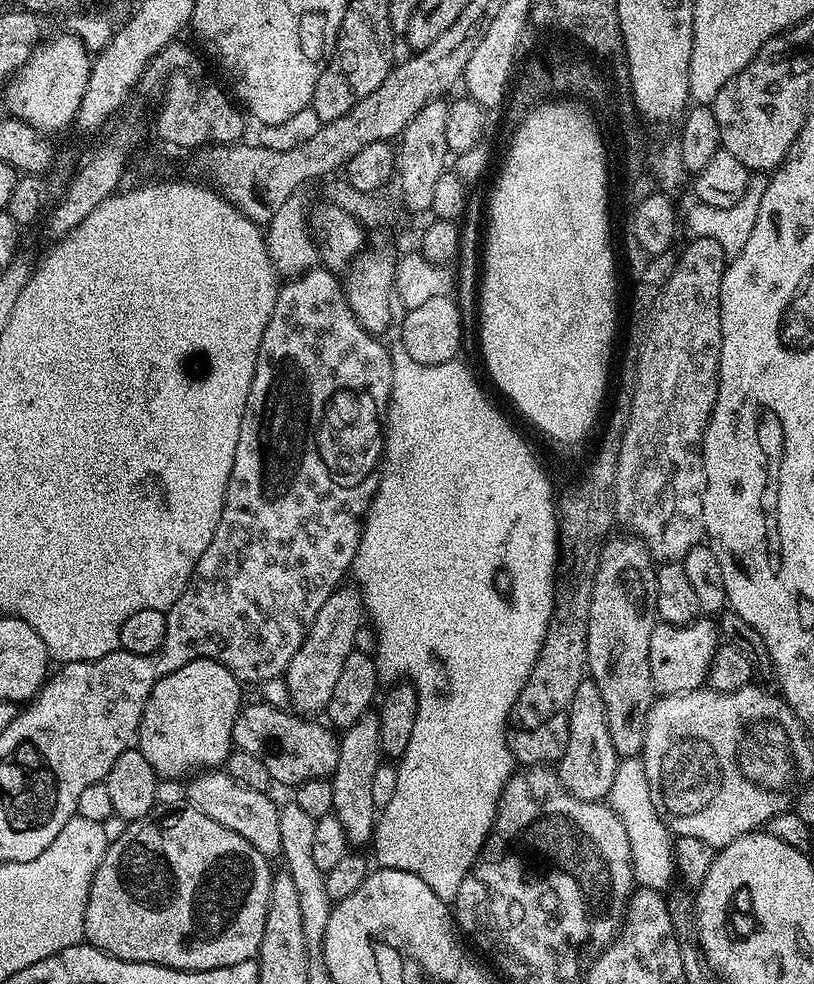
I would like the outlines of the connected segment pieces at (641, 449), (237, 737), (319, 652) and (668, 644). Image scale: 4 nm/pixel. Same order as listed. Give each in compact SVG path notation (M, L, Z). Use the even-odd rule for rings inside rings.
M697 236L687 242L684 252L679 253L673 276L665 282L651 325L638 348L632 409L618 455L615 519L647 546L656 562L683 561L687 552L706 536L702 514L706 490L702 445L720 385L720 283L726 257L714 238Z
M265 702L258 704L245 703L241 707L240 713L236 716L236 721L232 727L232 743L239 751L246 754L254 754L254 758L260 759L266 765L266 770L270 770L270 778L277 785L289 784L295 786L306 782L310 778L328 778L336 769L338 762L338 746L340 741L337 733L331 727L323 723L311 724L311 719L301 718L291 711L276 708Z
M341 586L334 589L330 598L318 610L314 622L308 628L306 638L300 641L294 658L290 658L283 679L289 692L289 705L297 713L323 713L330 702L330 693L338 683L338 673L342 671L342 662L354 650L354 634L365 619L364 602L355 587Z
M697 618L691 624L658 622L650 634L650 674L652 687L660 696L677 696L705 687L710 662L718 647L718 628L708 618Z

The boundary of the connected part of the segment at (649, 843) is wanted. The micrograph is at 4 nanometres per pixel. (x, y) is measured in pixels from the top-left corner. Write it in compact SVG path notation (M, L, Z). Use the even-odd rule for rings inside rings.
M625 756L617 763L614 786L610 786L606 800L614 814L622 818L622 826L626 826L626 838L630 838L635 883L639 887L663 893L664 888L671 886L672 876L674 880L674 836L664 825L658 810L654 810L654 802L650 798L650 782L646 778L646 766L640 756Z

